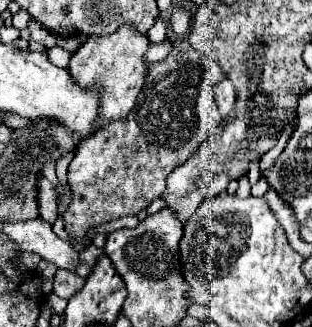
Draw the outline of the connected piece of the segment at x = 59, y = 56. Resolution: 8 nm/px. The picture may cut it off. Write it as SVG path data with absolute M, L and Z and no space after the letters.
M55 45L53 49L49 49L49 51L47 51L47 55L49 55L49 57L51 57L51 61L53 61L53 63L57 63L59 67L67 67L67 65L69 65L69 59L71 59L71 53L69 53L67 49L59 47L59 45Z

